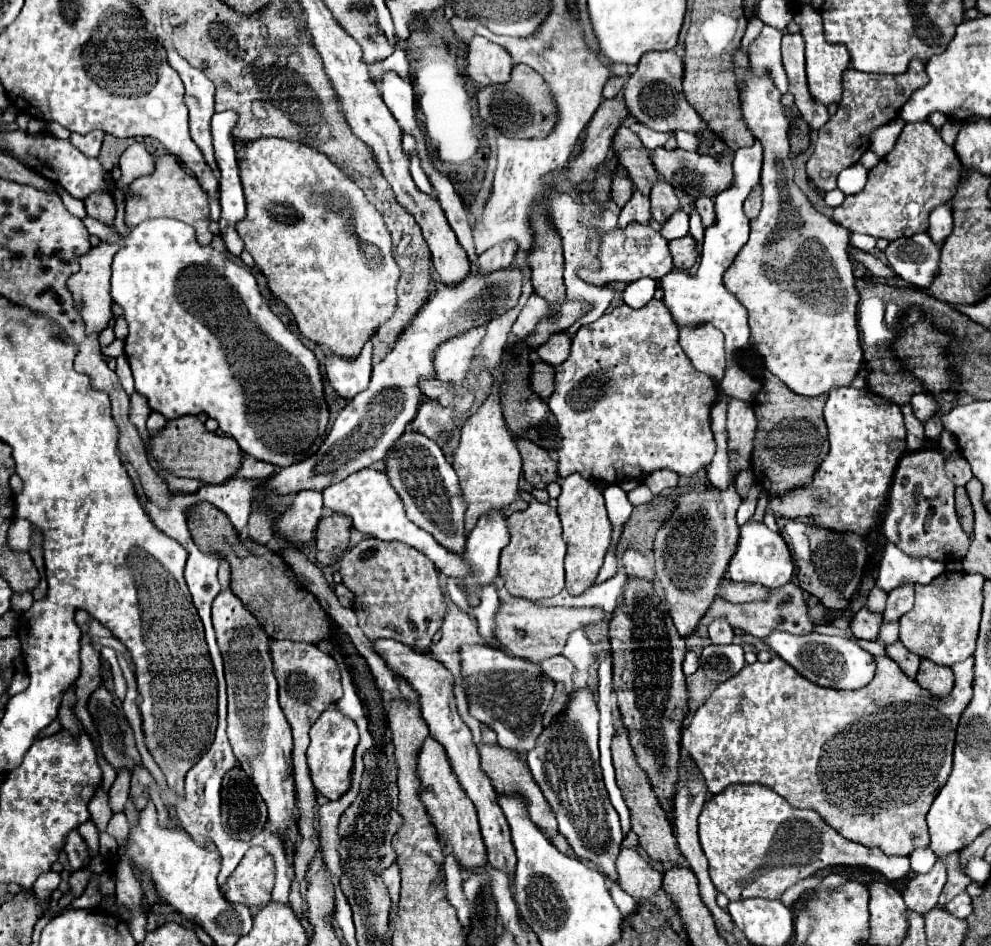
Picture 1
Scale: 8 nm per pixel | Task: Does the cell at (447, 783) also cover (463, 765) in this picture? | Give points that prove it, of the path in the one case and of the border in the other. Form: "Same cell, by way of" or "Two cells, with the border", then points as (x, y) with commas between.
Two cells, with the border (434, 739), (446, 750), (451, 768), (456, 774), (462, 789), (470, 798), (470, 801), (472, 801), (474, 807), (476, 807), (476, 811)

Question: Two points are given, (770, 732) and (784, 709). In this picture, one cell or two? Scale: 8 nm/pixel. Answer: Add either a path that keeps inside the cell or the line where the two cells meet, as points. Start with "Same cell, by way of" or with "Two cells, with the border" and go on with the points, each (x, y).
Same cell, by way of (781, 721)

